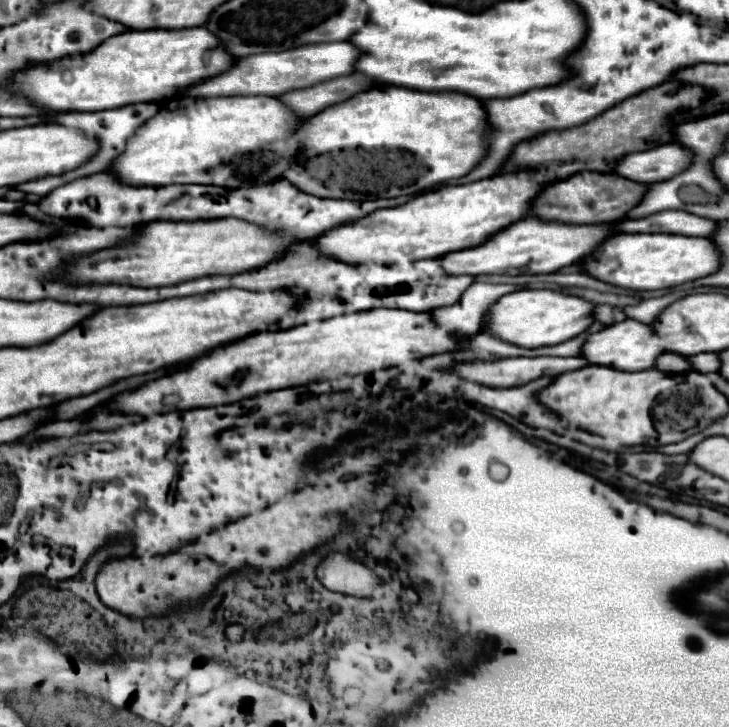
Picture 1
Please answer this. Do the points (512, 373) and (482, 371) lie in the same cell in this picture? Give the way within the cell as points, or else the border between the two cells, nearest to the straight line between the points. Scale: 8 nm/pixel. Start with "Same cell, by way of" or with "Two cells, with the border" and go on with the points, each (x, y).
Same cell, by way of (503, 365)

